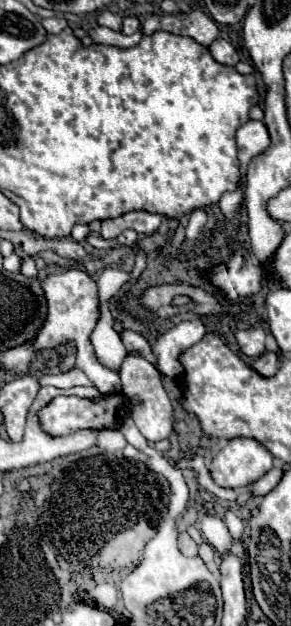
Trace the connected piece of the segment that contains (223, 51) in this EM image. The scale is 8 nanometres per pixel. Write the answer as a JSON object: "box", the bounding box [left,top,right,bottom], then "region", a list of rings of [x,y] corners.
{"box":[209,39,239,67],"region":[[[223,39],[213,41],[213,43],[211,43],[211,47],[209,47],[209,51],[211,51],[213,59],[215,59],[215,61],[219,61],[219,63],[223,63],[223,65],[233,67],[233,65],[237,65],[237,61],[239,61],[237,51],[233,49],[233,45],[231,45],[231,43],[227,43],[227,41],[223,41]]]}

